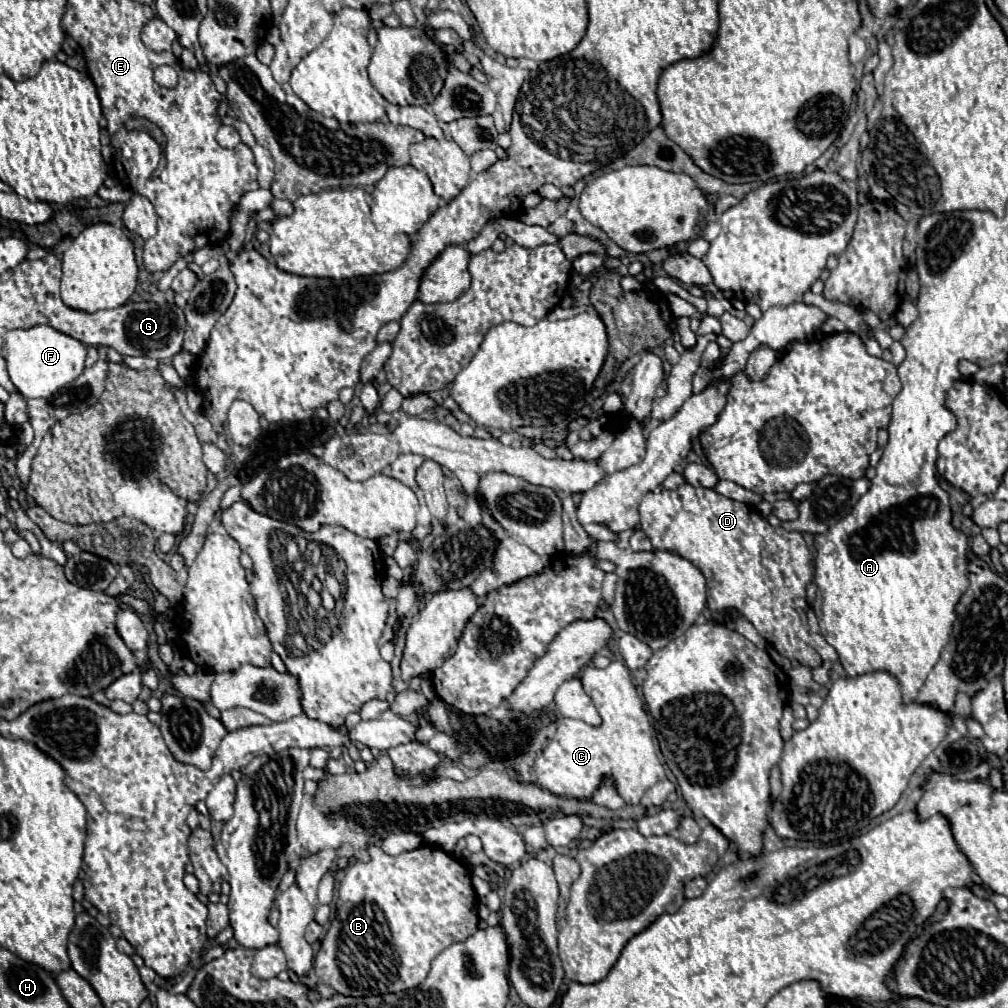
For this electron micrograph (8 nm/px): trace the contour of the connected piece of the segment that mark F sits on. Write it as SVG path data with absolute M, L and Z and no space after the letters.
M49 325L5 331L3 349L9 379L23 397L49 397L63 385L75 381L83 373L83 363L87 355L83 343Z

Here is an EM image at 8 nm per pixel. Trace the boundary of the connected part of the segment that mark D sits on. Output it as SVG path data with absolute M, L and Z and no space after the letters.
M683 483L681 487L669 491L649 491L643 495L639 505L641 515L641 531L651 539L653 549L677 553L691 563L695 563L707 581L707 603L709 609L731 609L735 607L747 621L755 625L755 629L787 659L795 659L801 665L819 667L821 657L805 643L809 625L807 625L807 599L805 587L813 579L813 557L807 549L807 543L801 533L785 531L783 527L771 527L767 519L761 517L759 511L747 509L747 503L733 501L729 497L717 495L713 489L693 487Z

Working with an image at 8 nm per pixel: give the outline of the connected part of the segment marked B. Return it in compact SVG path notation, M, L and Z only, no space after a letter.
M369 843L367 847L367 853L369 853L369 861L367 863L361 863L361 861L355 861L353 865L349 865L345 869L345 877L343 881L339 883L339 901L337 903L337 913L335 913L335 919L331 921L331 927L325 935L325 939L321 941L321 949L315 957L315 973L319 977L321 983L333 987L337 993L341 995L353 995L353 997L369 997L369 995L385 995L385 993L397 993L397 991L405 991L405 989L413 989L417 987L429 973L429 967L431 967L431 961L433 957L437 957L445 947L449 947L451 943L455 941L461 941L461 939L467 939L469 935L473 935L473 931L477 931L479 927L479 915L477 915L477 895L475 895L475 889L471 883L471 873L467 866L452 857L448 853L445 853L443 849L439 847L431 847L431 845L419 845L417 849L411 849L411 851L405 851L397 857L391 857L387 855L379 845L373 845Z

